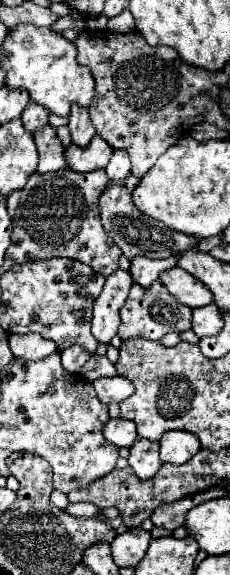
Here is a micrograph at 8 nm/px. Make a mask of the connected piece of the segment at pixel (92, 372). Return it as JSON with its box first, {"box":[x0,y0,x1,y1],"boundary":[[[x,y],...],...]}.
{"box":[81,354,115,382],"boundary":[[[93,354],[89,358],[89,362],[81,368],[81,376],[89,382],[97,380],[97,378],[103,378],[103,376],[115,376],[115,366],[109,362],[107,356],[99,356],[99,354]]]}

